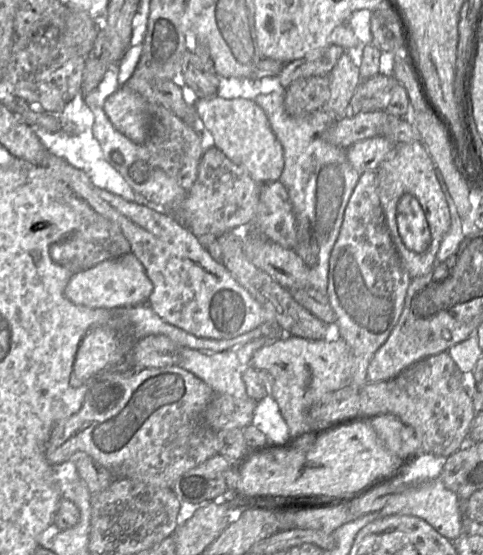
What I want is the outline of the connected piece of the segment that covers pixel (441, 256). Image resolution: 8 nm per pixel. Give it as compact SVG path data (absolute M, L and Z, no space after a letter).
M435 167L435 175L445 195L448 208L450 211L450 228L441 241L438 253L436 255L436 264L437 264L444 262L457 251L460 243L464 238L464 234L463 234L462 218L459 216L457 212L457 209L447 189L447 186L445 184L441 172L436 167Z

